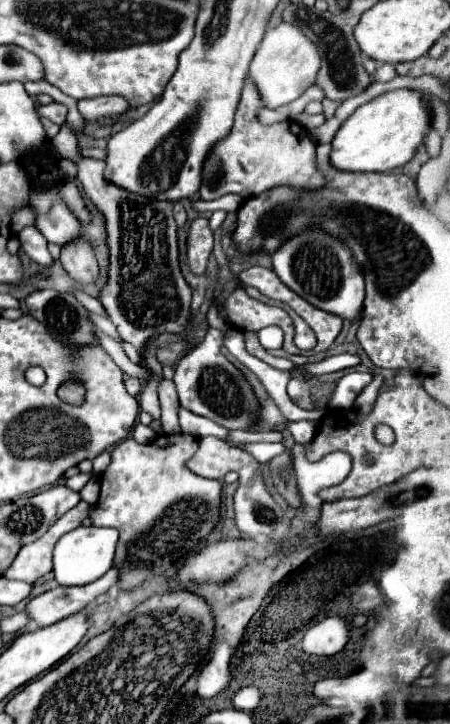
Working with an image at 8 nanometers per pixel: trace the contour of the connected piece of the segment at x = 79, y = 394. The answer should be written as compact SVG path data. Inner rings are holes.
M69 382L67 386L59 388L59 398L63 402L71 402L71 404L81 404L85 400L85 390L83 386L79 386L77 382Z

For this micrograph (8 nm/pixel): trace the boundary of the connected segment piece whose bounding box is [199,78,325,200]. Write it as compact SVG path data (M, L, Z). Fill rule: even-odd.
M247 78L231 132L211 148L203 162L203 180L199 188L203 200L215 200L229 192L251 198L277 186L291 186L299 192L313 192L323 188L325 176L317 168L315 140L311 140L307 130L293 120L261 124L257 118L257 112L261 108L265 108L265 104L259 96L259 90L251 78Z

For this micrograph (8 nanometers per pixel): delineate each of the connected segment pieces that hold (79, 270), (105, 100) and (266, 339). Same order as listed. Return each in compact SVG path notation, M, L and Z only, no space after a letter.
M83 236L61 246L59 260L61 260L63 268L67 270L67 274L81 284L95 282L95 278L99 276L99 266L97 266L93 248L91 248L89 240Z
M97 96L89 100L79 100L79 112L87 122L95 122L105 114L123 114L129 110L129 102L123 96Z
M277 326L263 328L257 332L257 336L265 350L275 350L275 348L281 348L281 344L283 344L283 332Z

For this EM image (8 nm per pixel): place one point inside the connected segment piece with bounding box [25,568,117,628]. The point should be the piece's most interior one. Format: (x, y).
(47, 608)

